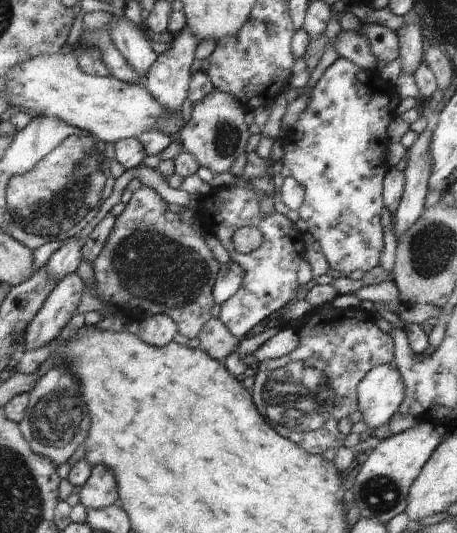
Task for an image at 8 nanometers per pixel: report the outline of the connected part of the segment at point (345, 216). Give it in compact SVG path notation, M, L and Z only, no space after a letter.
M339 57L318 81L306 114L284 140L283 162L307 190L307 199L300 214L321 244L335 275L347 276L354 270L368 272L379 265L378 258L384 246L380 226L382 180L385 180L388 173L386 157L389 140L386 129L396 115L397 104L394 88L388 88L380 74L375 75L374 72Z

